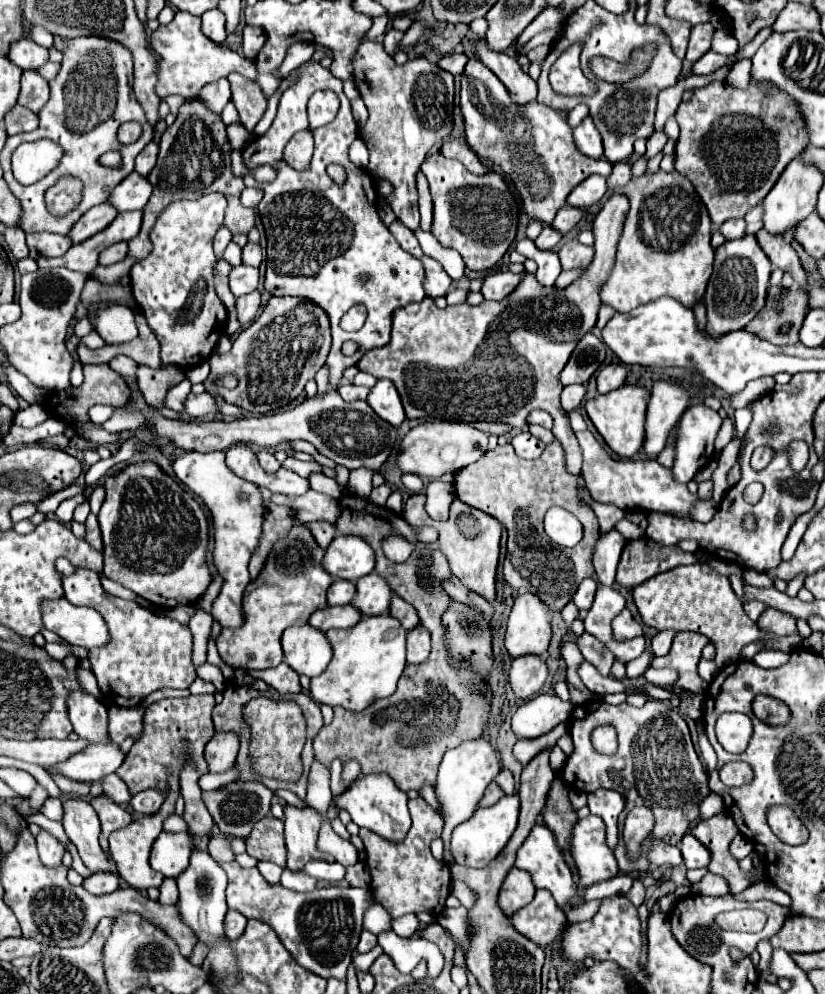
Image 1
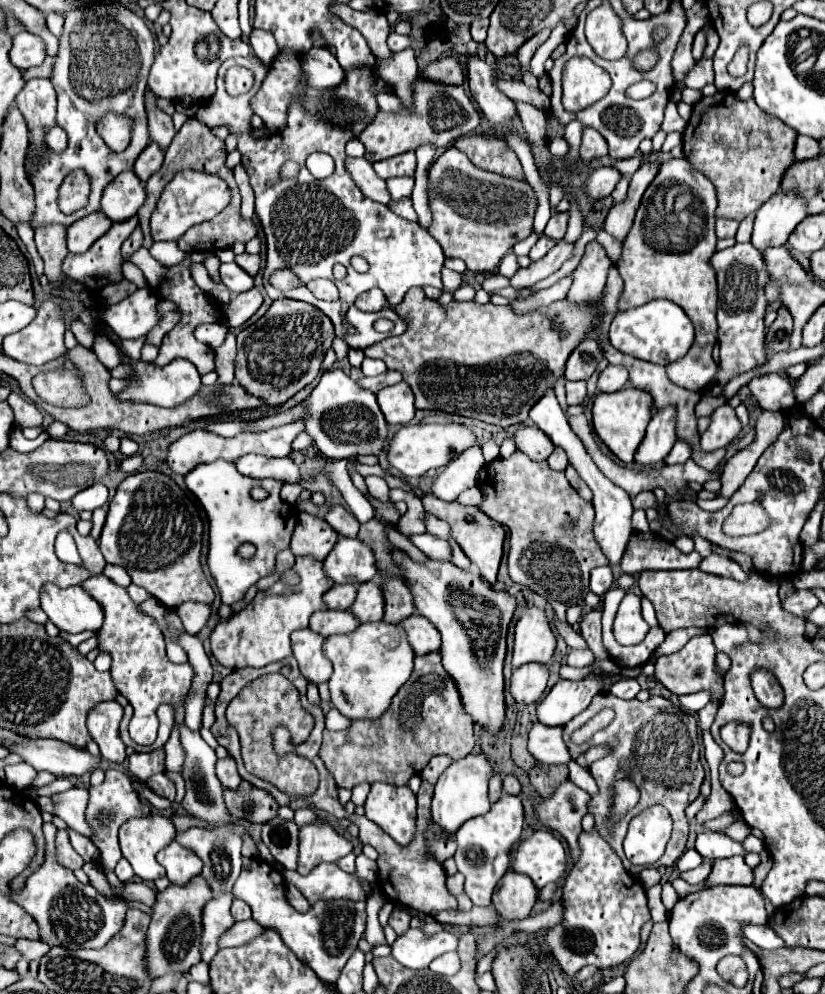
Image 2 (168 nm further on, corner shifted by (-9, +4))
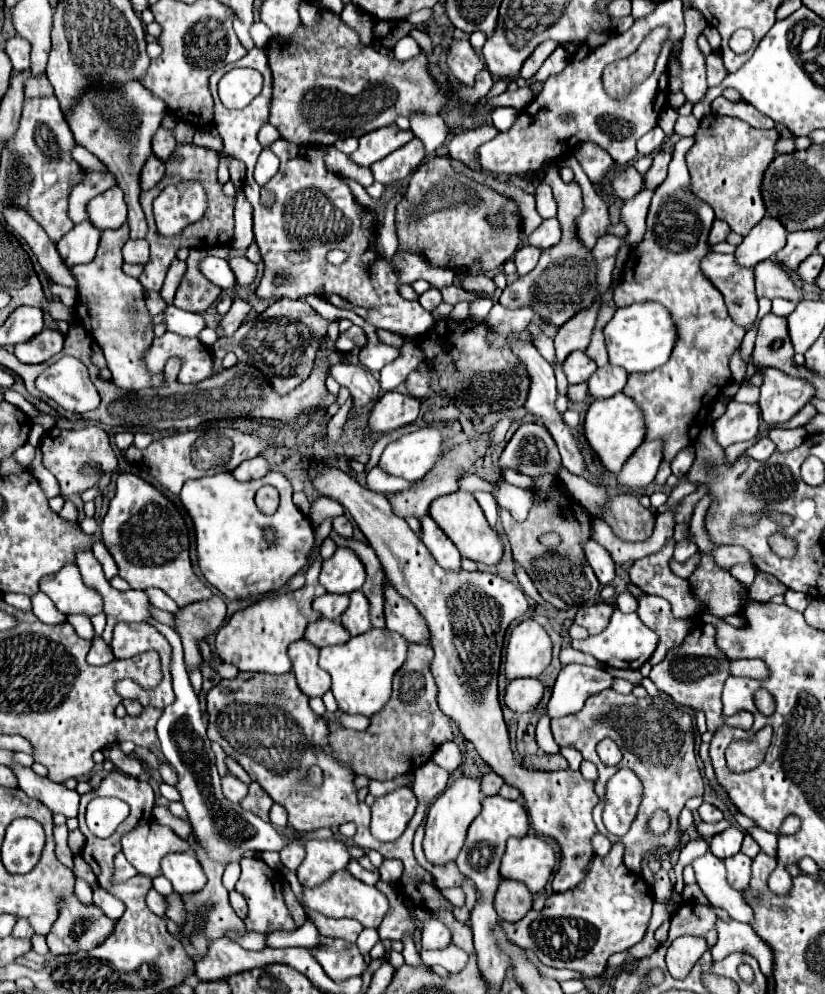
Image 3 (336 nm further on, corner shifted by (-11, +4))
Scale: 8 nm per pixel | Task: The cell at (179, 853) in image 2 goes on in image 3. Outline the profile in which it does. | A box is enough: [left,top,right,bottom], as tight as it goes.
[162,852,206,896]

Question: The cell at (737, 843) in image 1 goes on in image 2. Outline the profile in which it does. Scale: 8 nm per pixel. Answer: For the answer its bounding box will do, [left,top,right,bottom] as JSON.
[696,830,746,860]

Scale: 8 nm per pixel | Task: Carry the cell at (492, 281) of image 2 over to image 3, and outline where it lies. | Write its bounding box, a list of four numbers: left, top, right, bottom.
[500,164,600,328]

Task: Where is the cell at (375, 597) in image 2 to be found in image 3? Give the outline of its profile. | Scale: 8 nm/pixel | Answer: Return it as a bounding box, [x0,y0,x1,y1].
[342,590,372,636]

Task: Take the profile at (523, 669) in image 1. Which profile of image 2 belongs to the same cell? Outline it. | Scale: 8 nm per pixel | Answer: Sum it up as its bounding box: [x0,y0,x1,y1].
[510,662,548,704]

